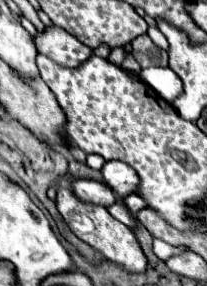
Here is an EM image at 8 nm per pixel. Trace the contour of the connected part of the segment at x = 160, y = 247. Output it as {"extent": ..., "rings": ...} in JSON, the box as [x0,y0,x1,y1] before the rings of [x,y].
{"extent":[153,239,189,259],"rings":[[[155,239],[153,241],[153,251],[155,251],[155,255],[159,257],[159,259],[169,259],[169,257],[173,257],[173,255],[181,255],[181,253],[187,253],[189,249],[187,247],[173,247],[173,245],[167,245],[165,241],[161,241],[161,239]]]}

